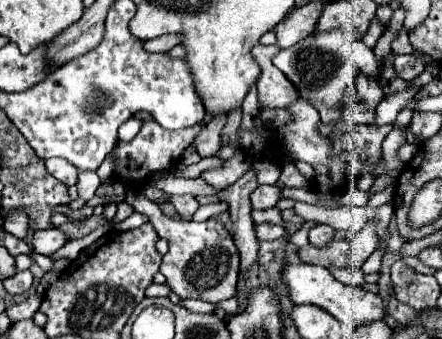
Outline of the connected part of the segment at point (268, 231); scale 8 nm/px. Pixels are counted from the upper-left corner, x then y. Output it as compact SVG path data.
M256 223L254 233L260 241L274 241L274 239L284 237L286 229L280 227L280 225L274 225L274 223Z

